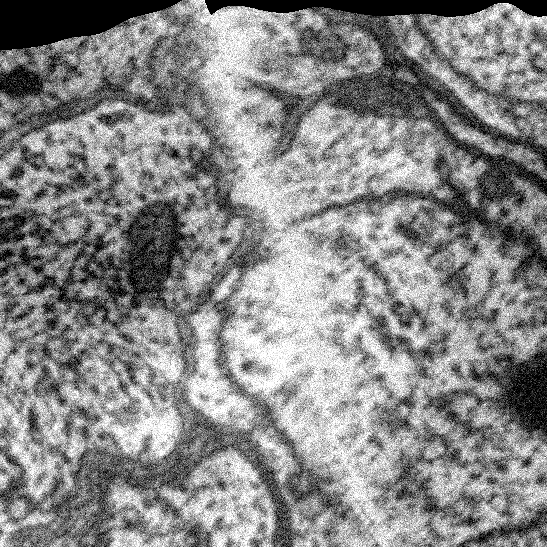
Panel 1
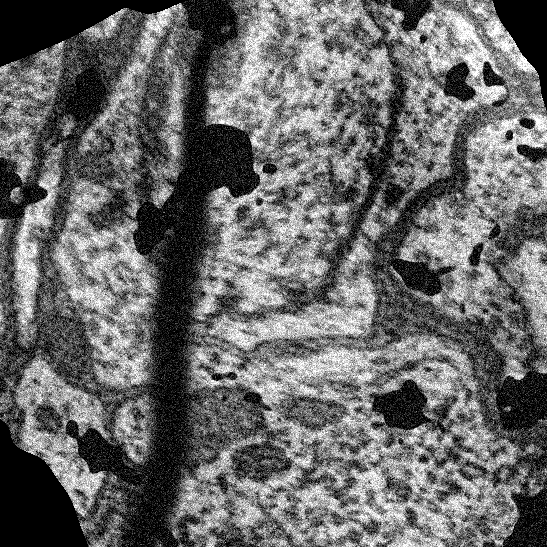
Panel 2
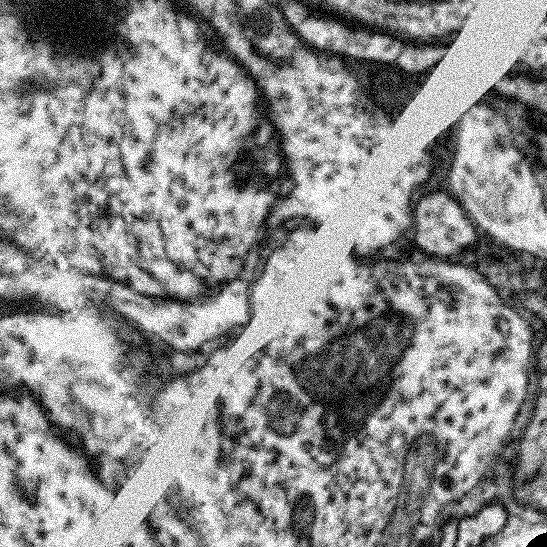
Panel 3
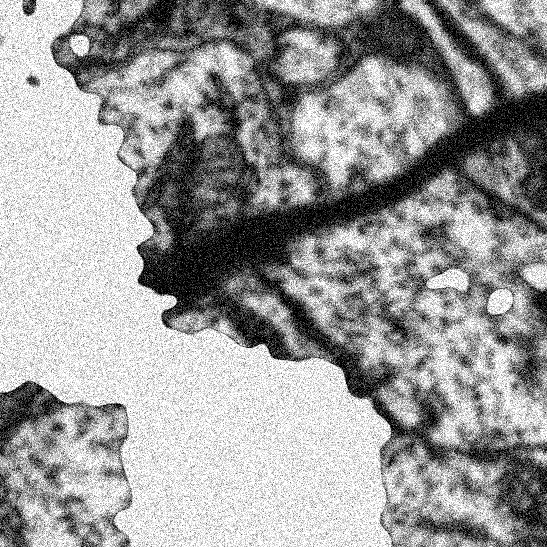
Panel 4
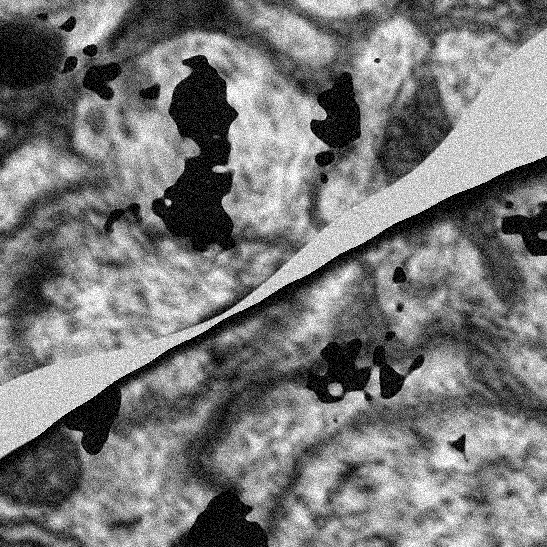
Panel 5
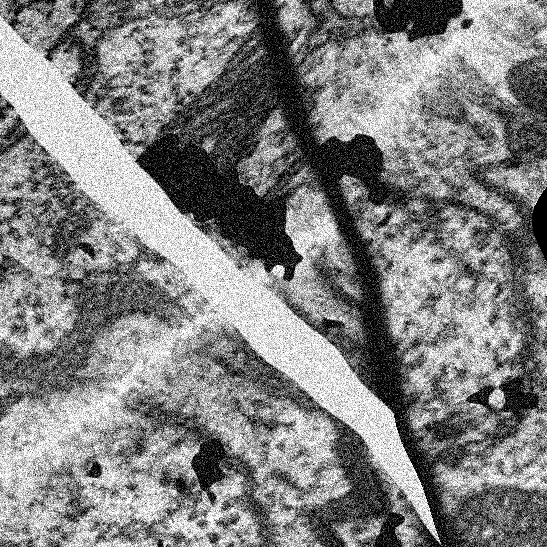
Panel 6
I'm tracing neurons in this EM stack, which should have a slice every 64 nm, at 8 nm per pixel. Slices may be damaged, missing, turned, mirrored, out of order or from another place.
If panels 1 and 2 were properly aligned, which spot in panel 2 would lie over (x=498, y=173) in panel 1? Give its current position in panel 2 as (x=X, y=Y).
(x=84, y=166)

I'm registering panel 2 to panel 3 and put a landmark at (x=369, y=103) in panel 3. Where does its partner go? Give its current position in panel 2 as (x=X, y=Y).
(x=85, y=324)

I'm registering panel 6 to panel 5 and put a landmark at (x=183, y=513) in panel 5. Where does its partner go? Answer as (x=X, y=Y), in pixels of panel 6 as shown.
(x=362, y=543)

